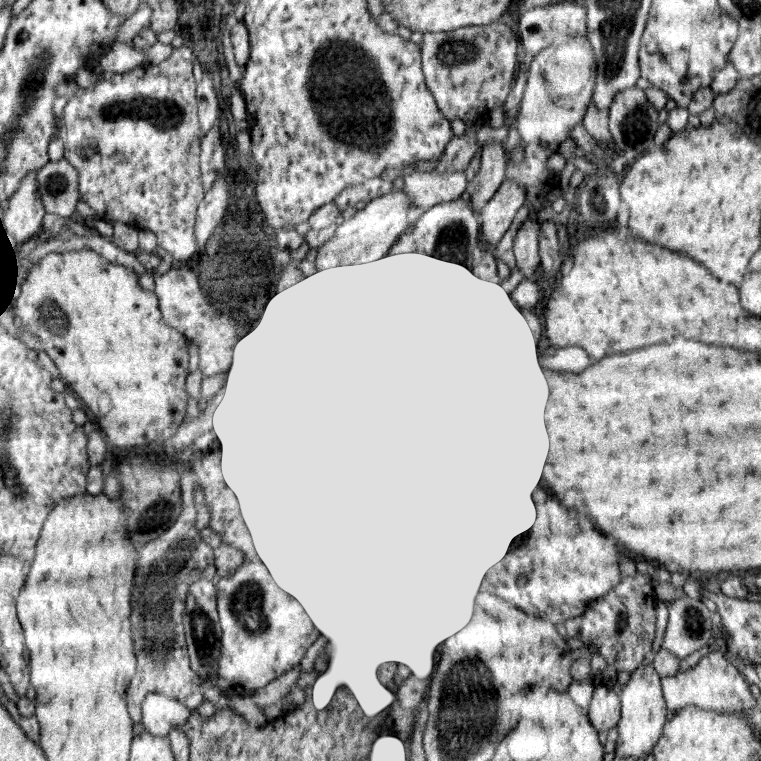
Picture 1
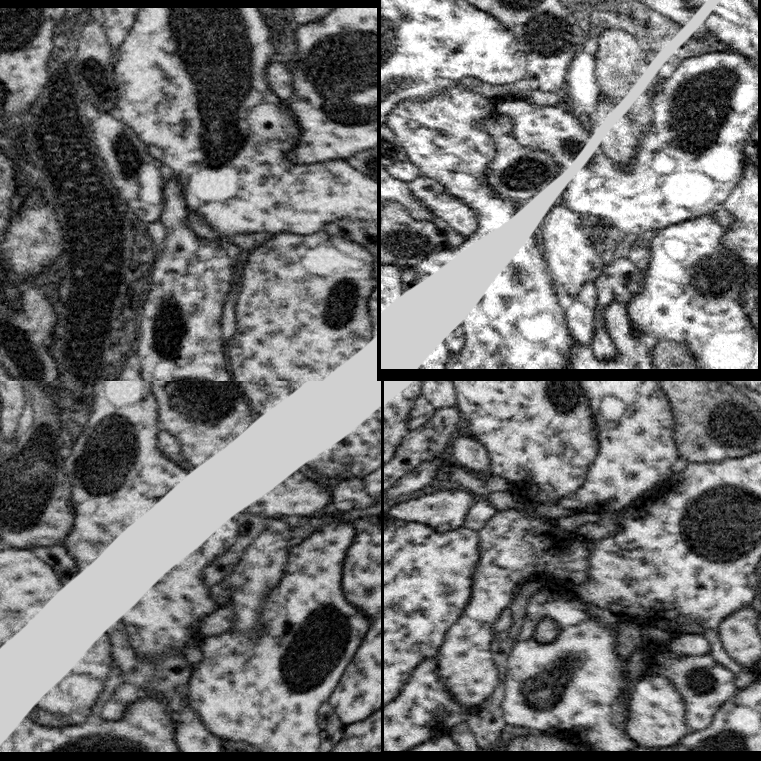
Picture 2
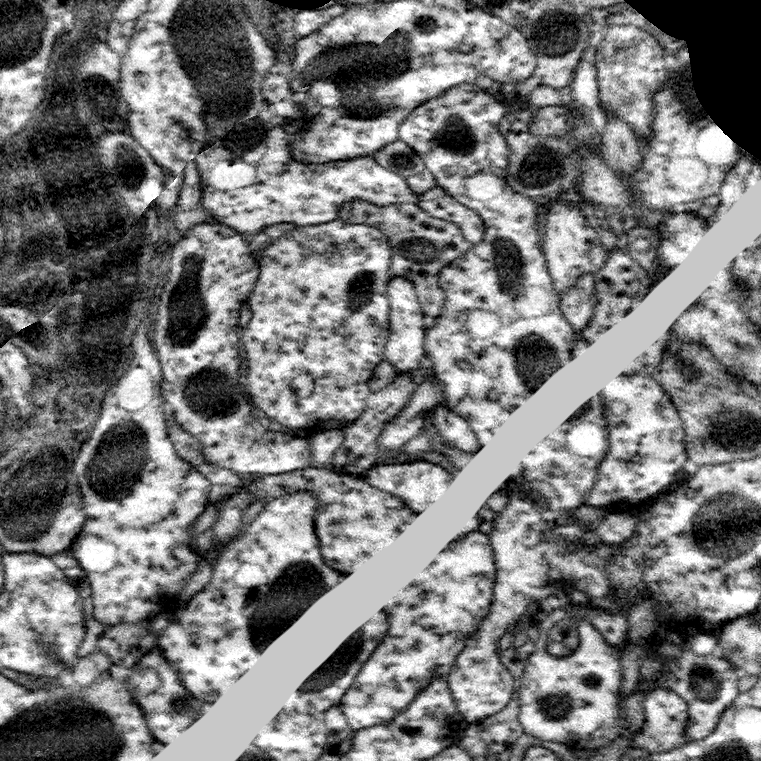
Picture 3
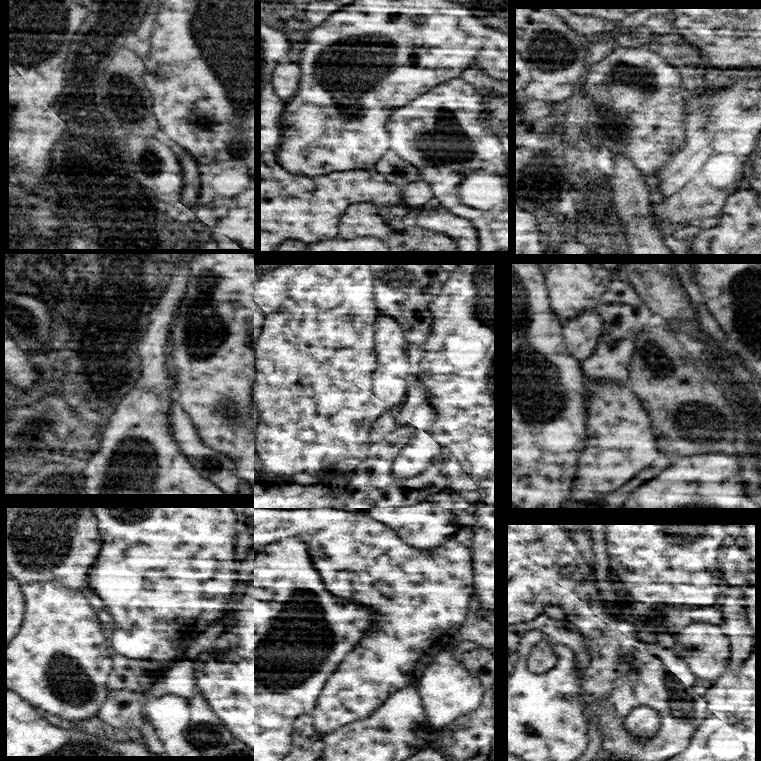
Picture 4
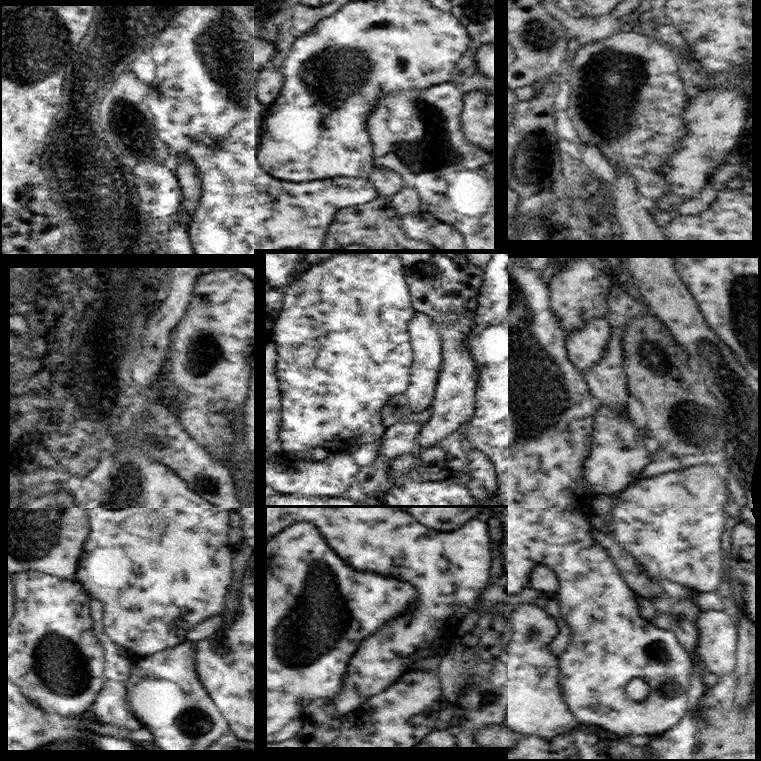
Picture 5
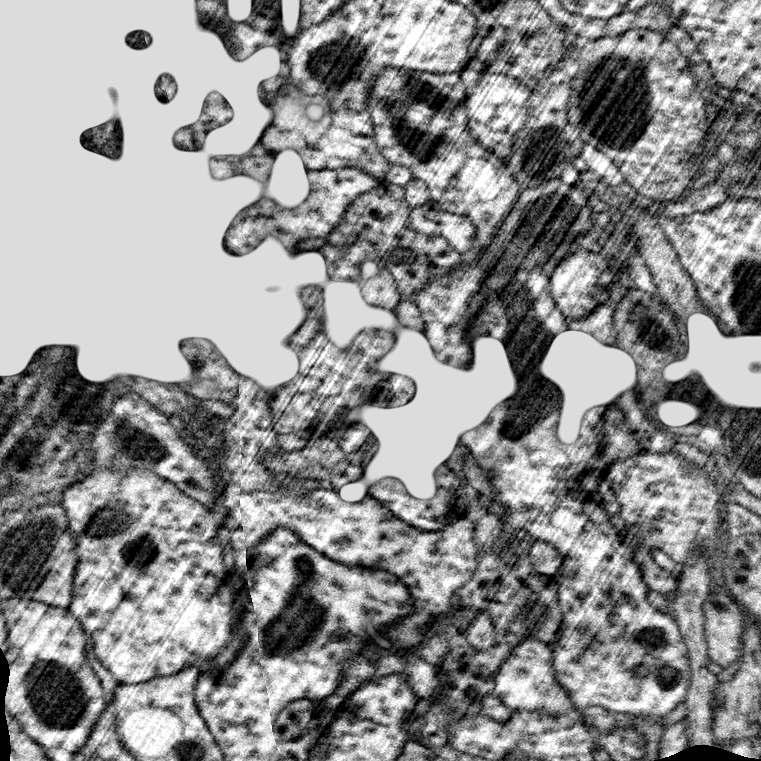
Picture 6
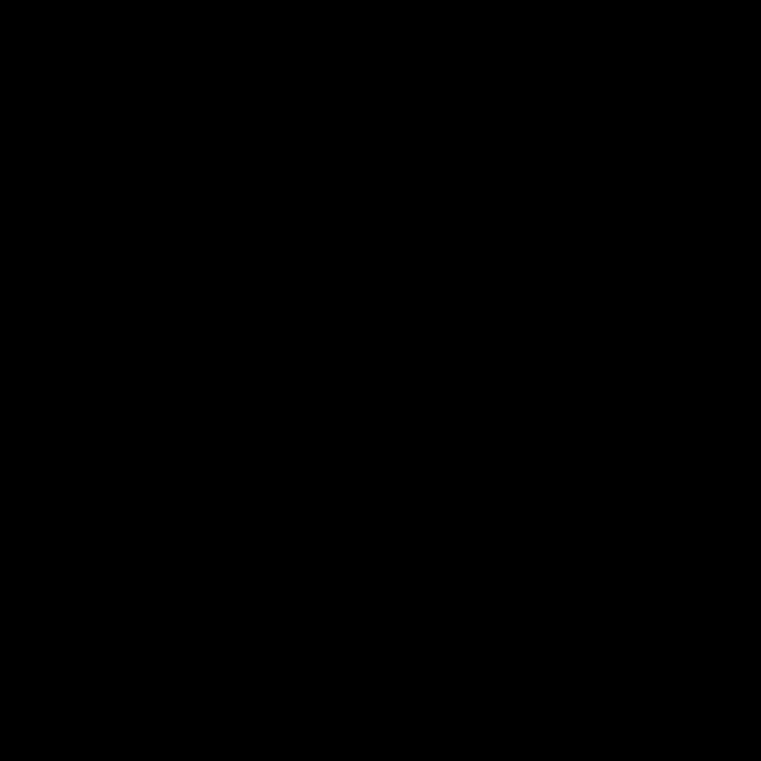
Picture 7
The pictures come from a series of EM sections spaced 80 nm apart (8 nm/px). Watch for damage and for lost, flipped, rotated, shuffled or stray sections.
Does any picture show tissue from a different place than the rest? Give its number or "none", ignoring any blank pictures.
1

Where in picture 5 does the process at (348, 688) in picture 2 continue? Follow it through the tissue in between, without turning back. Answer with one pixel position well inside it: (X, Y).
(376, 534)

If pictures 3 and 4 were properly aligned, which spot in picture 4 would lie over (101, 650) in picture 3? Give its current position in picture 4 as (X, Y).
(125, 681)

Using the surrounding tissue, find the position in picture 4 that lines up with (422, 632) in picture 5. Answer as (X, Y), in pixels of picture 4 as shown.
(403, 654)

